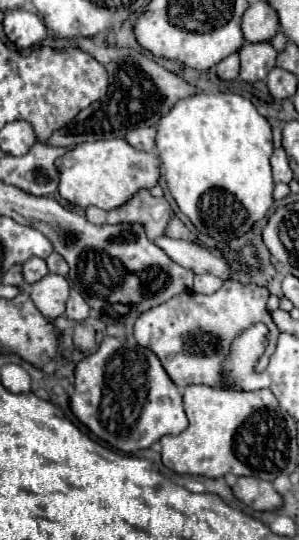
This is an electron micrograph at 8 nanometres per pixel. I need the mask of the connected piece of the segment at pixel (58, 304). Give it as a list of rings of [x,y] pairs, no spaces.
[[[47,274],[29,288],[29,296],[45,318],[55,320],[65,314],[65,302],[69,298],[69,282],[59,274]]]

